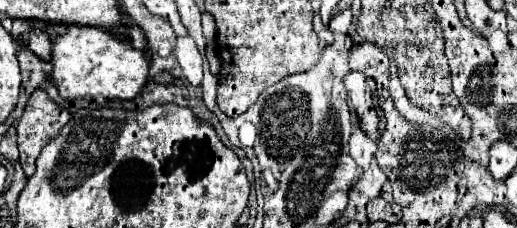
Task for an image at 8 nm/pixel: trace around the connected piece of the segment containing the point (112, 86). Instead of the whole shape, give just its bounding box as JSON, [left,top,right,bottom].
[52,25,148,99]

